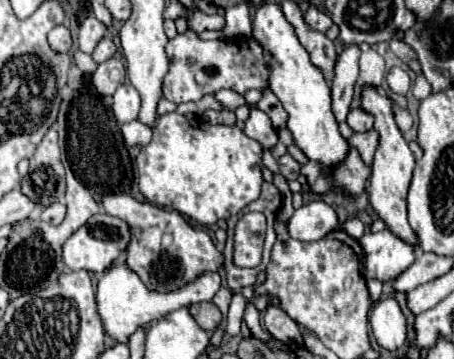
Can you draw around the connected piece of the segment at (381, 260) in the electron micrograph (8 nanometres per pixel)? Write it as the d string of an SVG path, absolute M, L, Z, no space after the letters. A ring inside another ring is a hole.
M387 228L377 234L363 234L359 242L365 252L365 276L379 282L395 280L415 260L415 248Z

